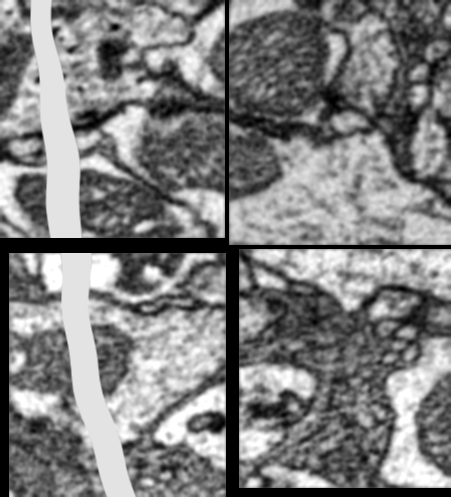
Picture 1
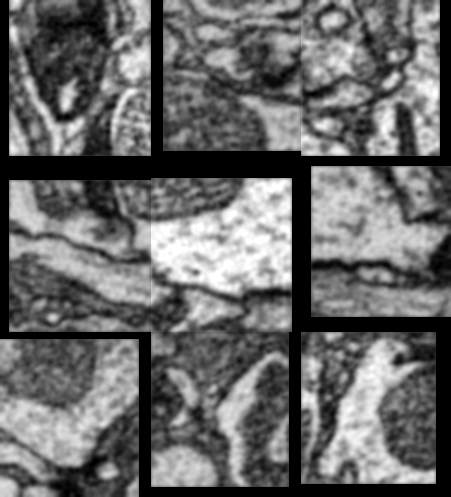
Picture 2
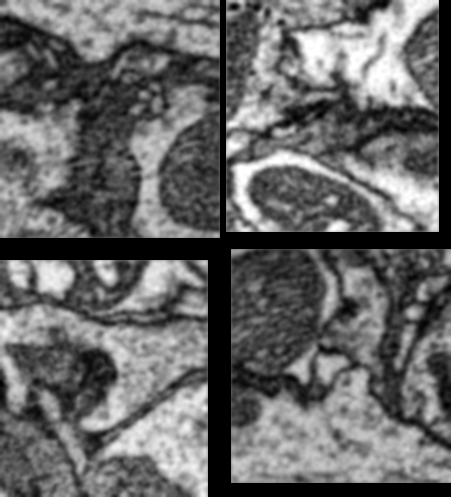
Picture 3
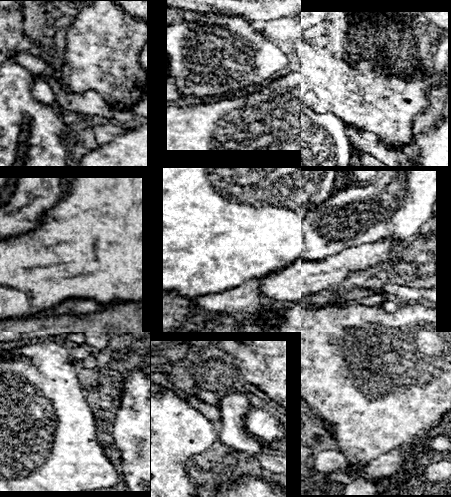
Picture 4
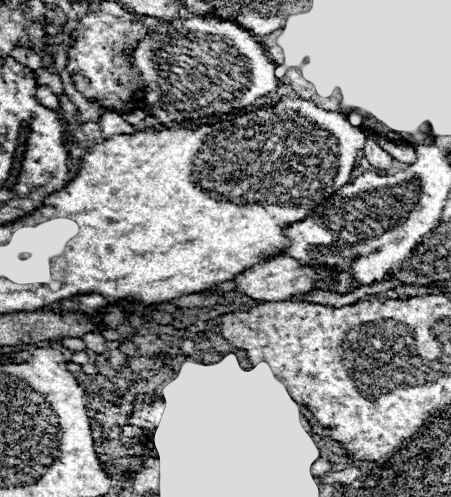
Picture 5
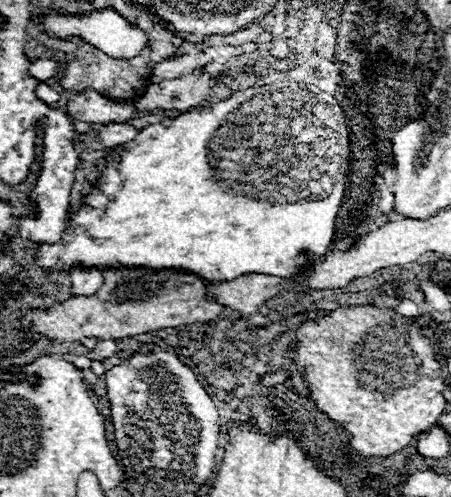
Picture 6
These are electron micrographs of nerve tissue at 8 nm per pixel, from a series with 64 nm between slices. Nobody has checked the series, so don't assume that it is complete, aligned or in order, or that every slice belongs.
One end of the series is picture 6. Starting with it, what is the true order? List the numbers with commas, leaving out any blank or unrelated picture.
6, 2, 4, 5, 1, 3

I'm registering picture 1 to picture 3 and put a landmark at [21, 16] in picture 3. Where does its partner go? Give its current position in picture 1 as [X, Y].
[283, 265]

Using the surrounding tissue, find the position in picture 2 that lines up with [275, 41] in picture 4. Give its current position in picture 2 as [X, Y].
[203, 41]

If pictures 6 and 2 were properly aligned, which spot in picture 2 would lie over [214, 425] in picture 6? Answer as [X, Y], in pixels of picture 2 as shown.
[224, 415]

